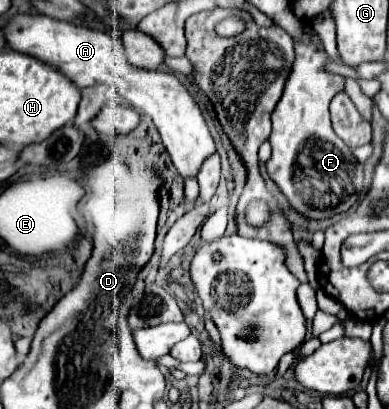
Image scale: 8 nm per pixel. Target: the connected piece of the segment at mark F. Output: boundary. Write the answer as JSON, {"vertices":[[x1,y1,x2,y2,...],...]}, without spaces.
{"vertices":[[316,36,312,44,296,44,296,66,292,66,284,94,272,112,272,156,266,162,268,176,276,182,290,206,310,220,352,212,356,204,346,202,346,198,350,198,354,186,364,186,362,164,330,126,328,106,332,96,344,90,344,82,342,76,324,72,328,60]]}

